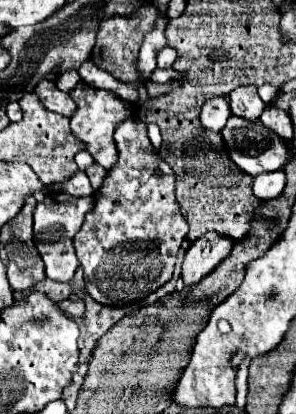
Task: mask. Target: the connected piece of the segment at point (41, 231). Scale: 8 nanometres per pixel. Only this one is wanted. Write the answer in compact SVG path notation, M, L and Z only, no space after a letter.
M53 192L47 194L43 202L37 204L37 210L33 214L35 218L35 246L45 262L45 274L51 280L57 282L71 282L73 274L79 266L79 260L75 256L75 248L73 248L73 236L79 232L85 214L89 210L93 210L95 206L95 198L93 196L83 196L83 198L75 198L69 196L65 192Z

